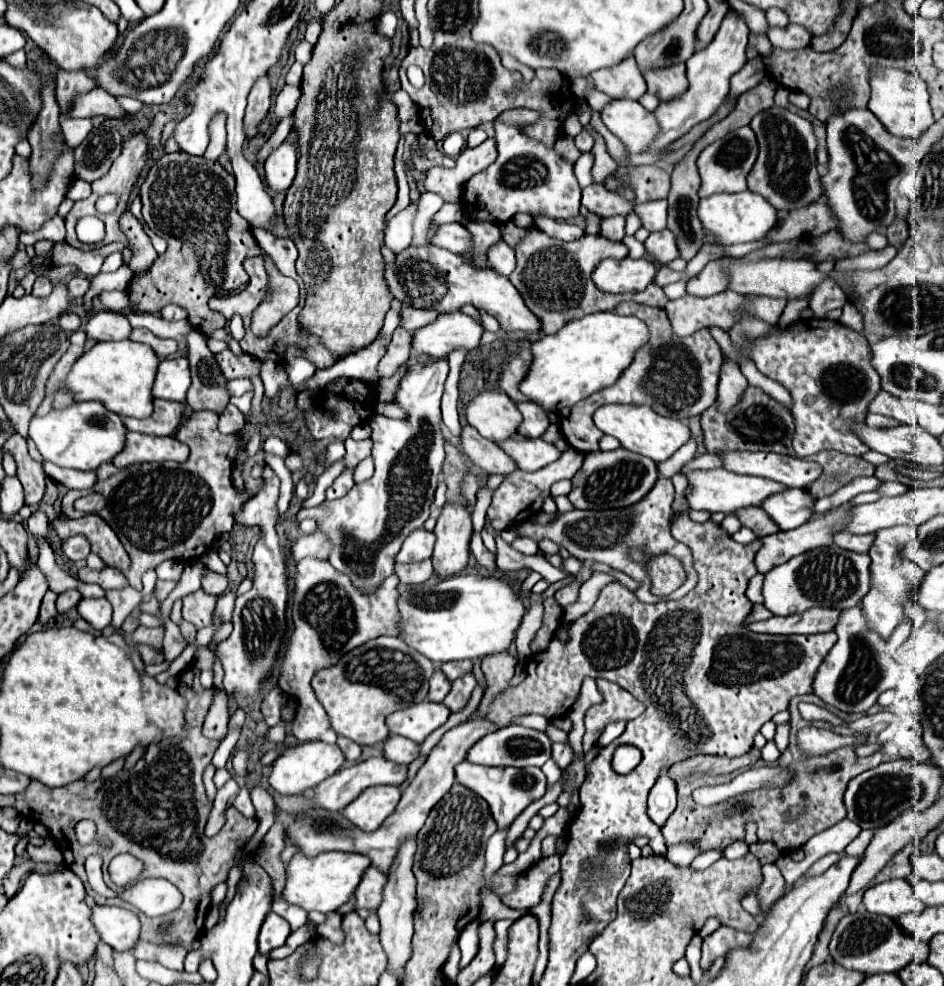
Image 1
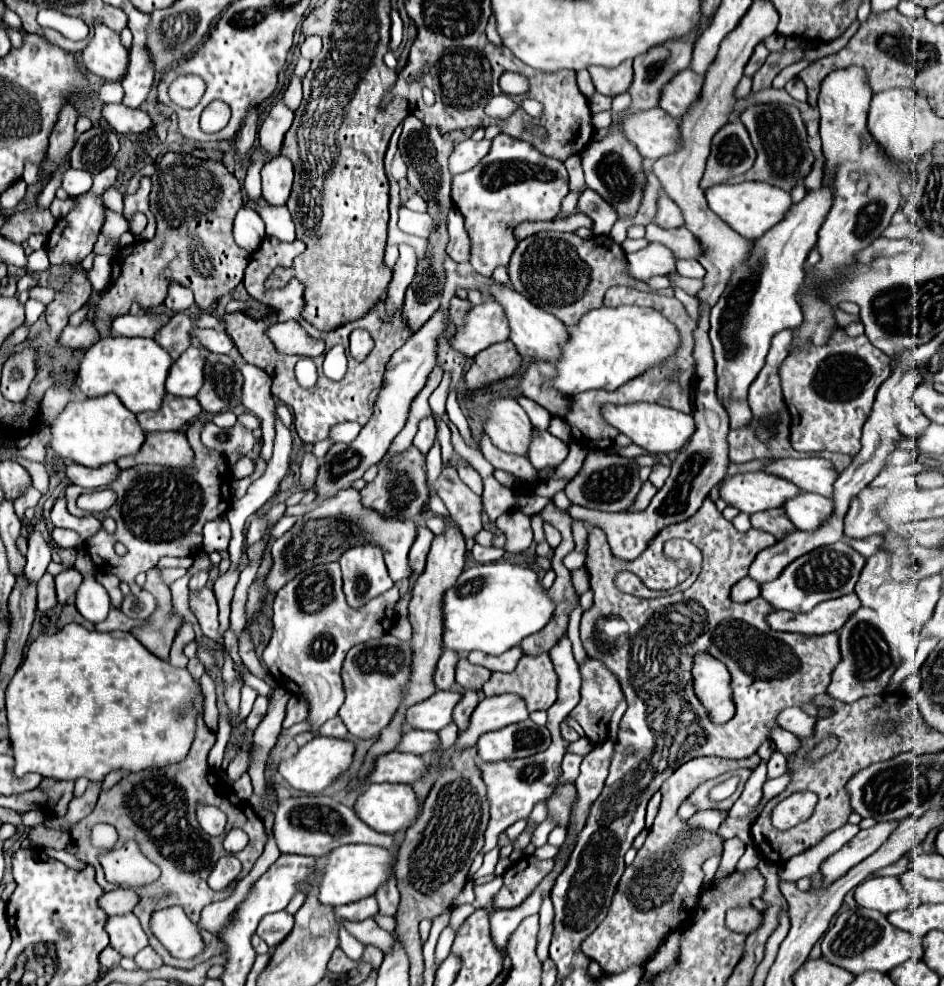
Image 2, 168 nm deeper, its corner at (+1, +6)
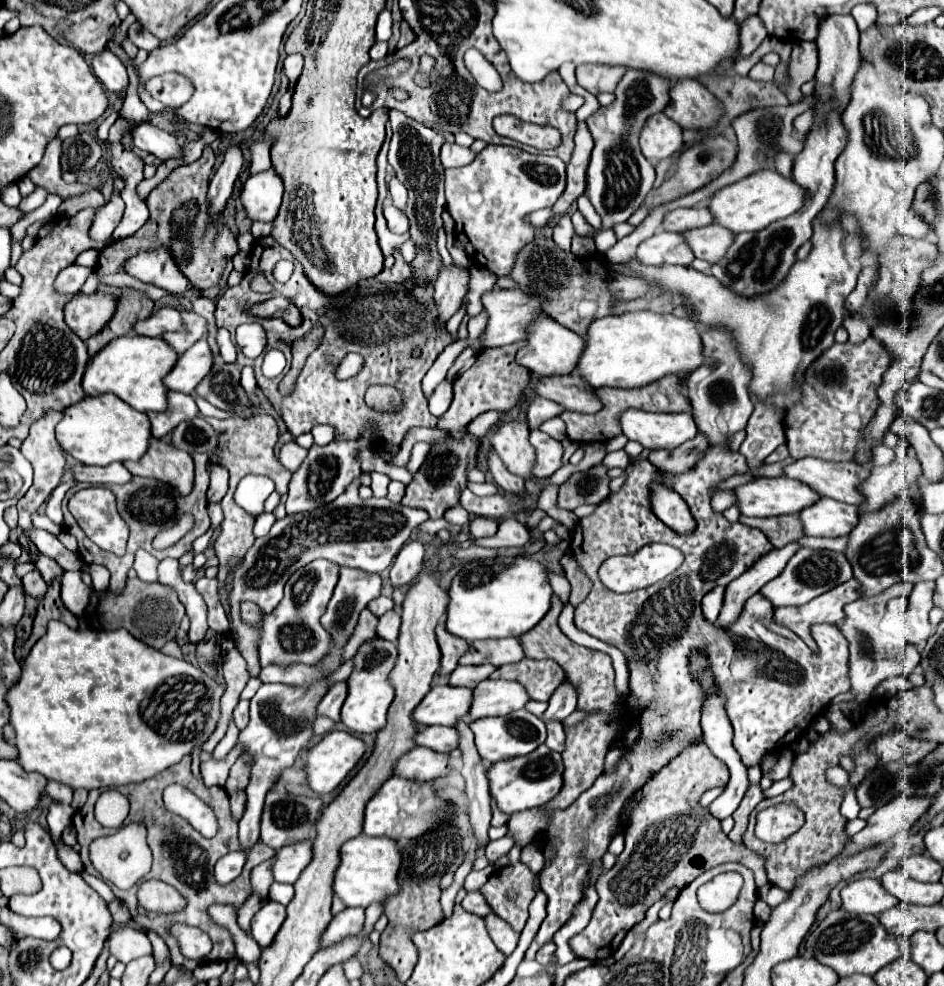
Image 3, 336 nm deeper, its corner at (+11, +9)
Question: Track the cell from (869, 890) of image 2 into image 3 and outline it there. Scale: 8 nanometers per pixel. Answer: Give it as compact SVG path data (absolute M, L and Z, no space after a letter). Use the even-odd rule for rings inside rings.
M869 877L849 881L841 889L841 899L843 899L843 909L853 913L871 913L871 915L879 915L891 909L895 903L899 903L897 897L893 897L883 889L879 879L869 879Z

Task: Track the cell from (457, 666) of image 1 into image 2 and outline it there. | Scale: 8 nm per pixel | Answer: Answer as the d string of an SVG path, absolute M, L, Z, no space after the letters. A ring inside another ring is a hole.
M465 656L459 658L459 662L457 662L457 684L461 688L479 692L481 686L489 680L489 676L491 676L491 670L471 664Z

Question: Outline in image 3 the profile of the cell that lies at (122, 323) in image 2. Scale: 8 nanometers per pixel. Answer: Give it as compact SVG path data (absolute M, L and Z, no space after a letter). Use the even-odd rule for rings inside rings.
M163 307L157 313L153 313L147 319L137 321L133 325L133 331L137 335L147 335L147 337L159 337L159 335L163 335L167 331L173 331L173 329L183 329L181 315L173 307Z

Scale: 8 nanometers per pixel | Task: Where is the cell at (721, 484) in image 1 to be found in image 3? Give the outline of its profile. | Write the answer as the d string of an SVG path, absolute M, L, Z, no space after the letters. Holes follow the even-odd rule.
M759 477L745 485L739 485L735 491L735 505L741 515L749 517L769 517L769 515L789 515L799 509L813 505L819 495L811 493L807 485L791 481L787 477Z

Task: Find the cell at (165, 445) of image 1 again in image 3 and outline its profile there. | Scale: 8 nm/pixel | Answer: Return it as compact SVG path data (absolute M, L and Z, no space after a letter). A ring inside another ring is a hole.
M151 439L147 453L139 461L123 463L133 475L155 477L177 485L181 493L189 493L193 485L193 459L163 439Z

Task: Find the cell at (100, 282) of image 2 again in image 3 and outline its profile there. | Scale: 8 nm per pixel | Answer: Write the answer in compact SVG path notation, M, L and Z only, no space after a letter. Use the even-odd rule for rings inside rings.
M71 265L67 269L63 269L63 273L59 273L55 287L61 289L61 293L79 293L79 289L83 287L85 279L93 273L91 267L81 267L81 265Z

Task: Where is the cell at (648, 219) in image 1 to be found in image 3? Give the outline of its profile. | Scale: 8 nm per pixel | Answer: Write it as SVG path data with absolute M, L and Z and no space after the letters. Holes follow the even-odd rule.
M691 207L691 209L675 209L675 211L669 211L669 213L663 217L661 229L663 229L663 231L681 233L681 231L687 231L687 229L705 227L705 225L709 225L709 223L713 223L709 209Z

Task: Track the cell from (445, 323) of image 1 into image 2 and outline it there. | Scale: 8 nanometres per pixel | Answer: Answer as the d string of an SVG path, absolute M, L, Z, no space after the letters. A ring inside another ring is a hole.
M489 296L481 306L471 308L471 312L465 318L465 326L455 332L451 344L465 356L477 356L477 352L505 340L509 340L509 322L505 320L505 310L497 304L497 300L493 300L493 296Z

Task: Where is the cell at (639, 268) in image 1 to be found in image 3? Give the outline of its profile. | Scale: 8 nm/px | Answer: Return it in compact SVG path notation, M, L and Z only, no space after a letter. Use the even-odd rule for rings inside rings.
M661 231L637 247L635 259L641 265L689 265L693 261L693 253L685 245L681 233Z

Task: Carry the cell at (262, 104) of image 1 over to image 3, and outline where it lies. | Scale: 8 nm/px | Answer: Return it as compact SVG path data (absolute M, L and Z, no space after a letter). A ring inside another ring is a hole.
M231 143L225 149L225 157L221 167L217 169L217 173L213 175L211 183L209 183L209 205L211 205L211 213L221 213L225 209L225 203L233 191L233 183L239 177L243 167L243 153L241 147L237 143Z

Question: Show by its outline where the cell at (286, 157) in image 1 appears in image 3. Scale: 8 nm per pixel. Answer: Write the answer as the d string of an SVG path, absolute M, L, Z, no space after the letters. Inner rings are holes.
M267 169L249 179L243 185L241 201L251 221L273 221L277 217L283 197L283 181L275 169Z

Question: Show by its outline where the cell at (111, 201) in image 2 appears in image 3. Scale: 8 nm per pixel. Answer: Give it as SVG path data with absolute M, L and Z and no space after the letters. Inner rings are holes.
M55 137L53 141L47 143L45 155L43 155L41 163L39 163L37 167L33 167L27 177L29 177L35 185L45 187L49 193L59 195L63 201L65 201L65 199L71 199L71 197L79 197L79 195L95 189L91 183L82 184L76 182L73 183L73 185L67 185L67 183L61 179L59 157L61 157L61 139Z

